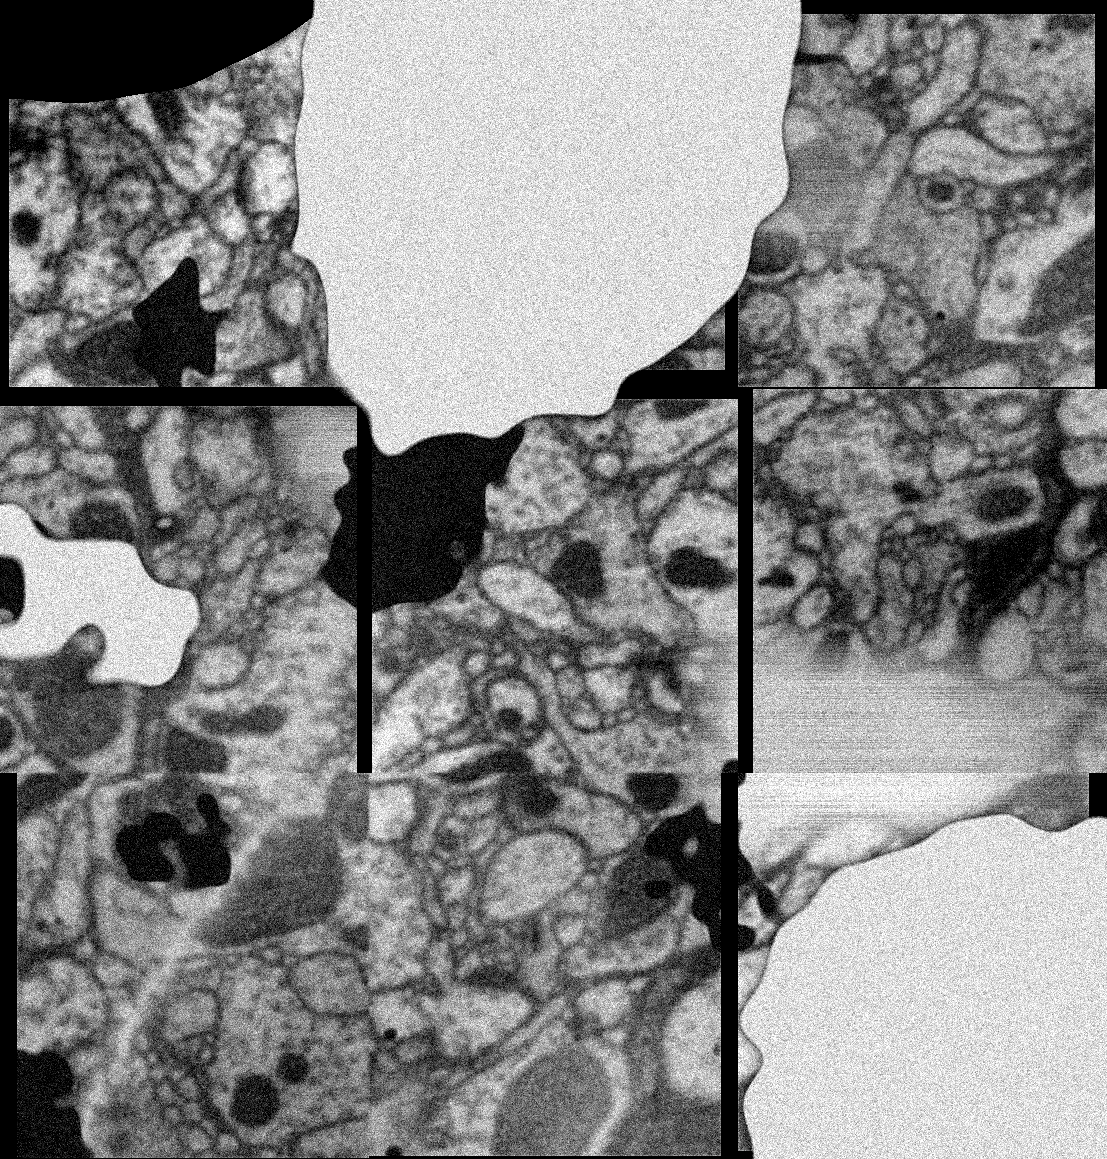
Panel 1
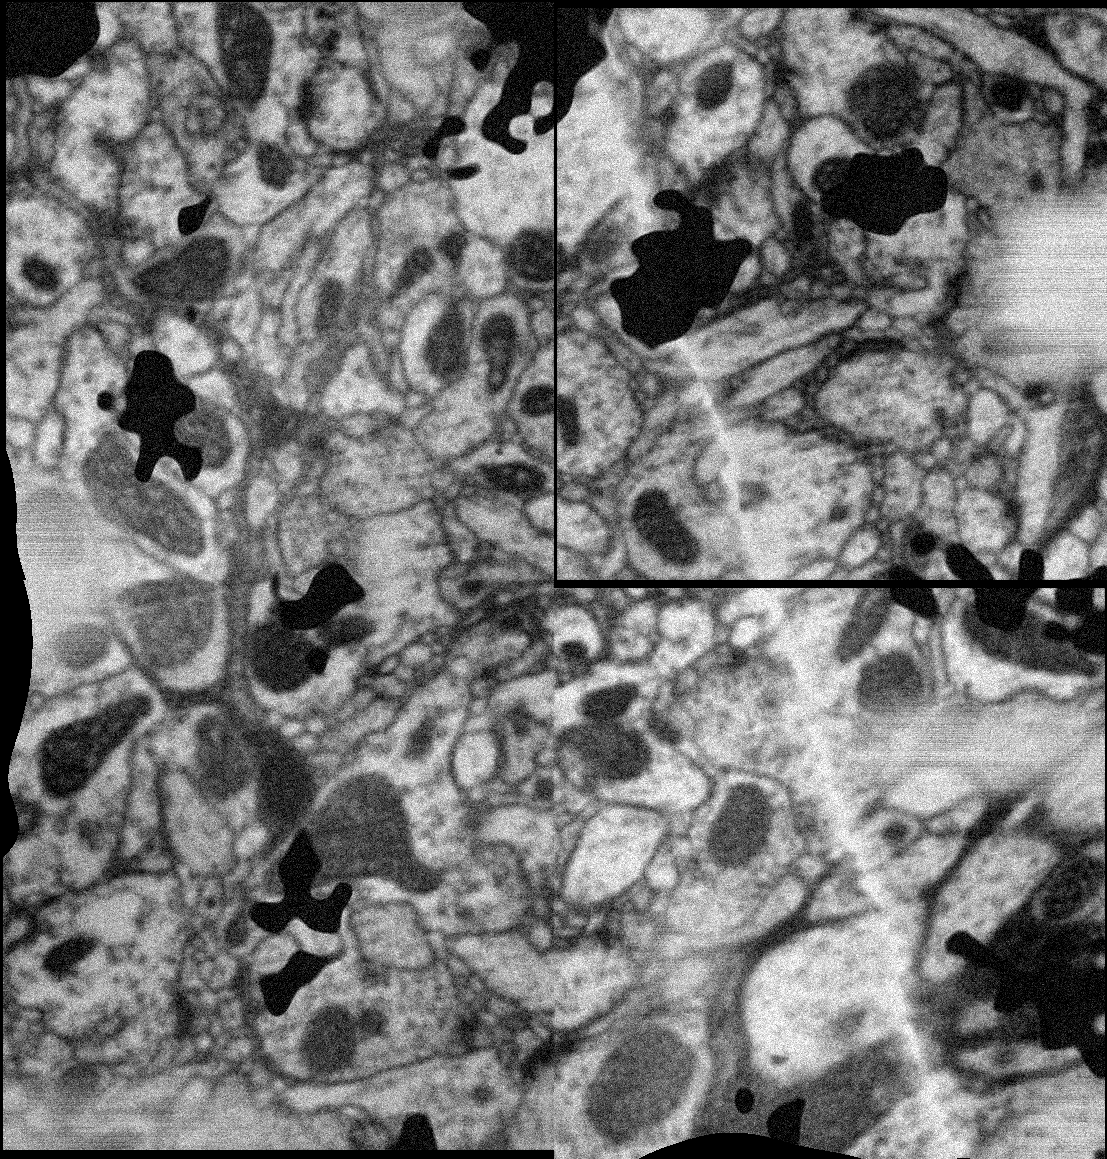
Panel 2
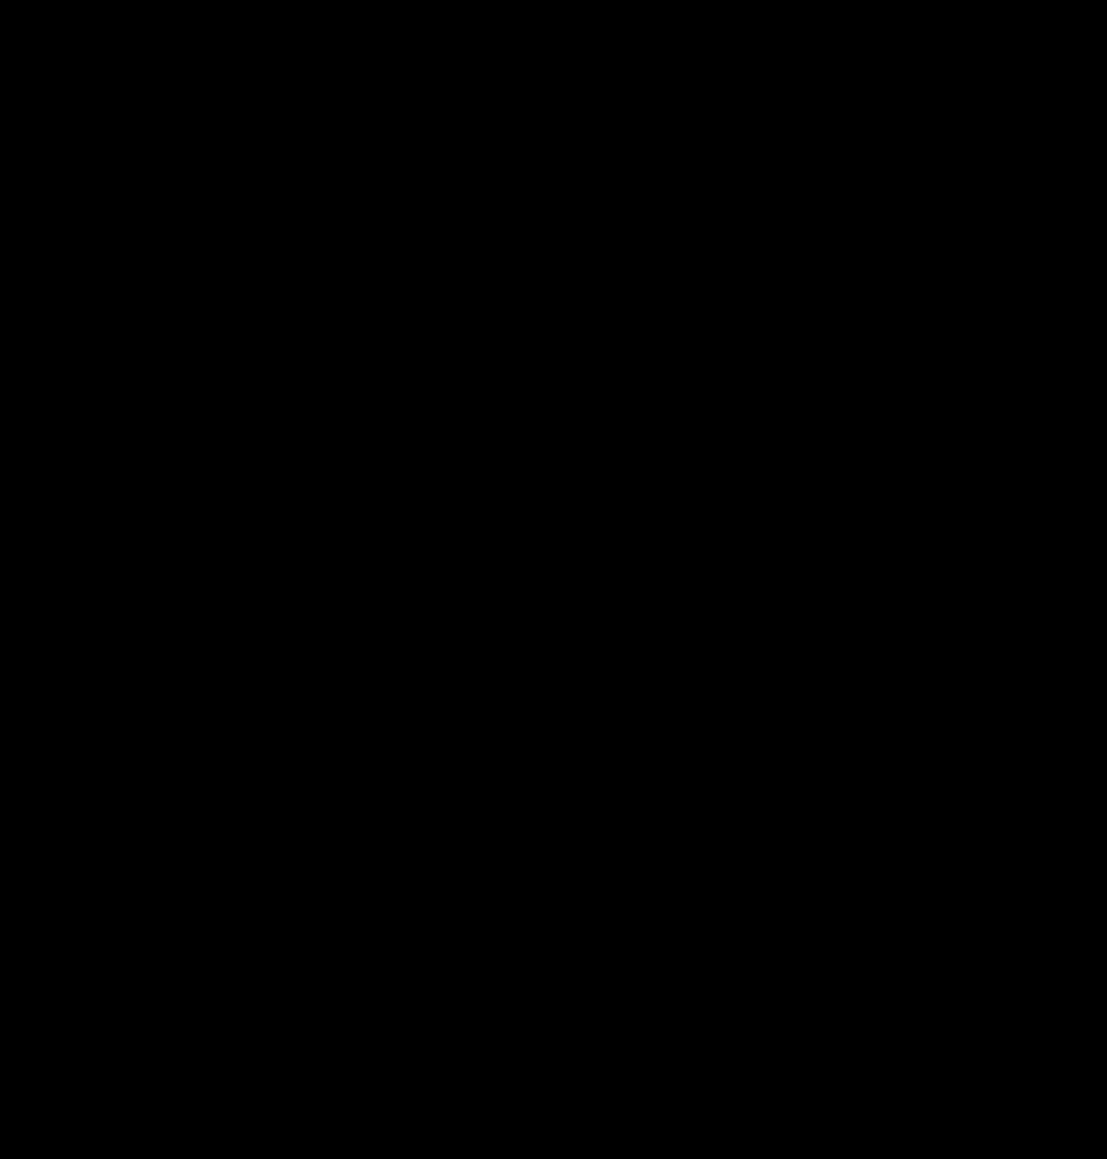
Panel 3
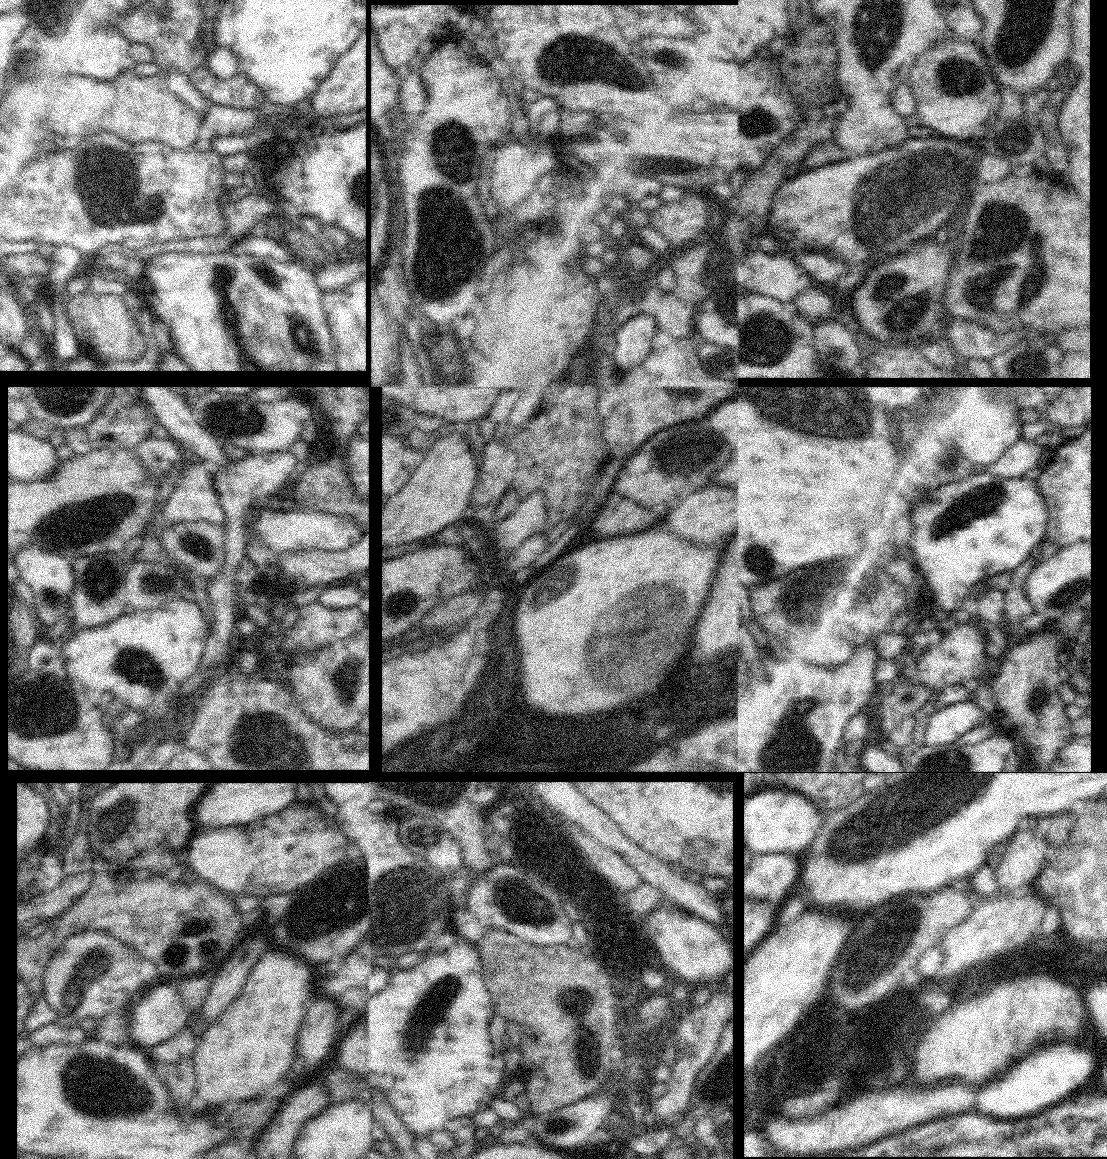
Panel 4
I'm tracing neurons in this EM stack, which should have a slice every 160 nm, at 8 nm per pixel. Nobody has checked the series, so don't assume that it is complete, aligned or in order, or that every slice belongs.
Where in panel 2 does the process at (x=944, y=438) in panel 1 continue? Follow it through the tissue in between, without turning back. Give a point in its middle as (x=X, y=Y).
(x=988, y=411)

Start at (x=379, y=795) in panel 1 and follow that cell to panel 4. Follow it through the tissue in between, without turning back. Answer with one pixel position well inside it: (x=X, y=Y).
(x=634, y=342)

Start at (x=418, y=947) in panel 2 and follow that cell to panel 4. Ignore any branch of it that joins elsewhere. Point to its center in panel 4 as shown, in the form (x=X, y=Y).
(x=135, y=108)

